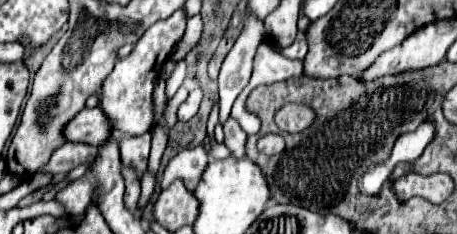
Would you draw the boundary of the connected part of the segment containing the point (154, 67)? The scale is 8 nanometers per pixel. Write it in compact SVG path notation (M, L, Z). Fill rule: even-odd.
M173 24L165 26L165 30L159 30L159 46L135 46L133 52L119 60L115 64L115 70L107 78L107 82L101 88L101 102L99 106L107 116L113 118L113 126L127 134L143 134L149 130L153 120L153 104L151 104L151 92L155 86L155 80L161 72L161 66L173 46L181 40L185 32L185 24Z

